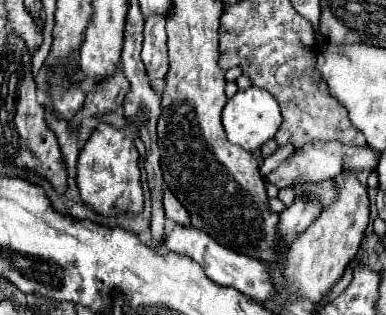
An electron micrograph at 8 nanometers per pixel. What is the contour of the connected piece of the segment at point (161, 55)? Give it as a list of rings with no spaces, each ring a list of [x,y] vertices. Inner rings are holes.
[[[151,16],[145,20],[145,40],[141,60],[147,68],[147,76],[155,88],[165,78],[169,70],[169,56],[167,56],[167,32],[165,32],[165,18]]]

